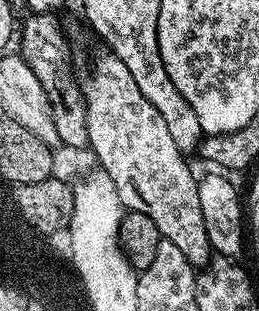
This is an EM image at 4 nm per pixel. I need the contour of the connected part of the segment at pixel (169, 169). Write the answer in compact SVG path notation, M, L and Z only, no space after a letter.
M97 46L73 56L78 83L86 98L89 150L94 150L97 166L116 185L123 208L152 217L162 238L172 241L188 257L191 267L205 268L212 258L212 248L200 213L199 180L190 172L187 156L172 141L172 133L168 133L164 117L156 113L156 105L140 93L128 65L109 47Z

